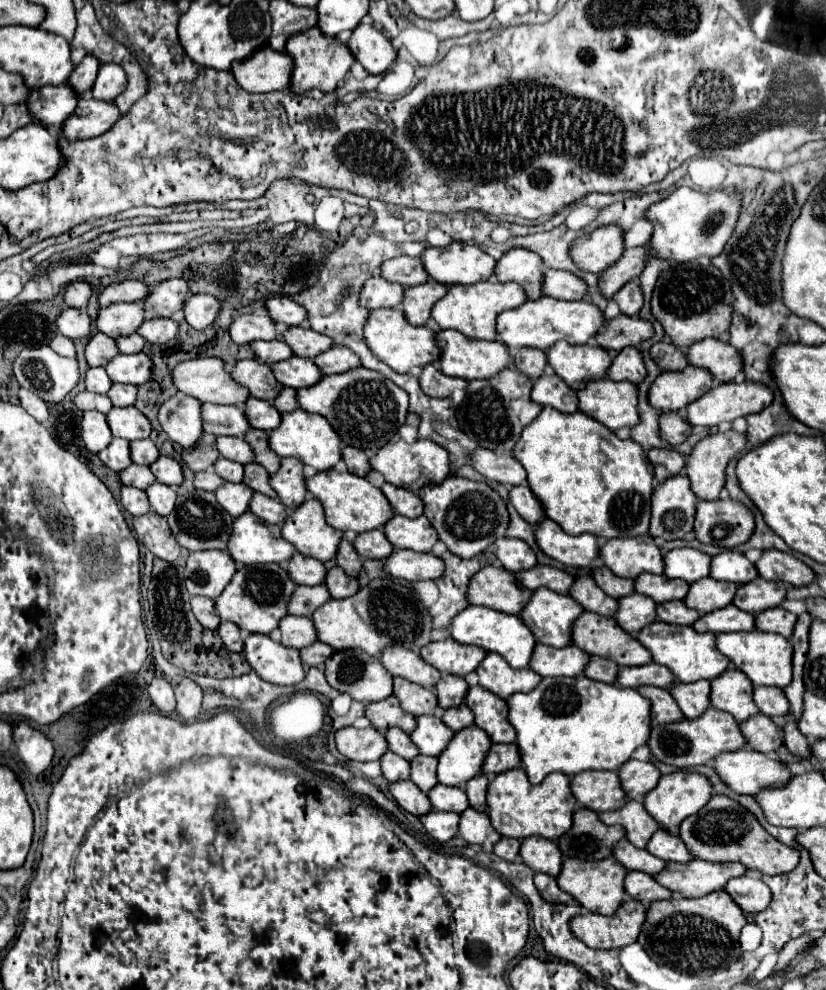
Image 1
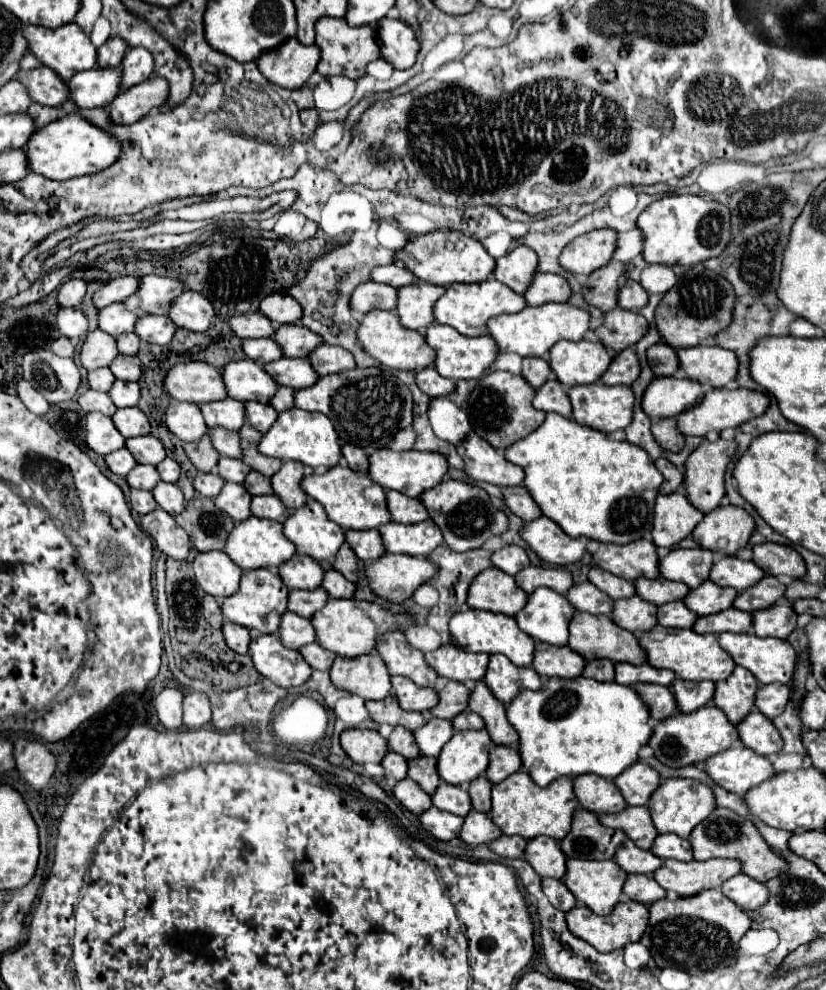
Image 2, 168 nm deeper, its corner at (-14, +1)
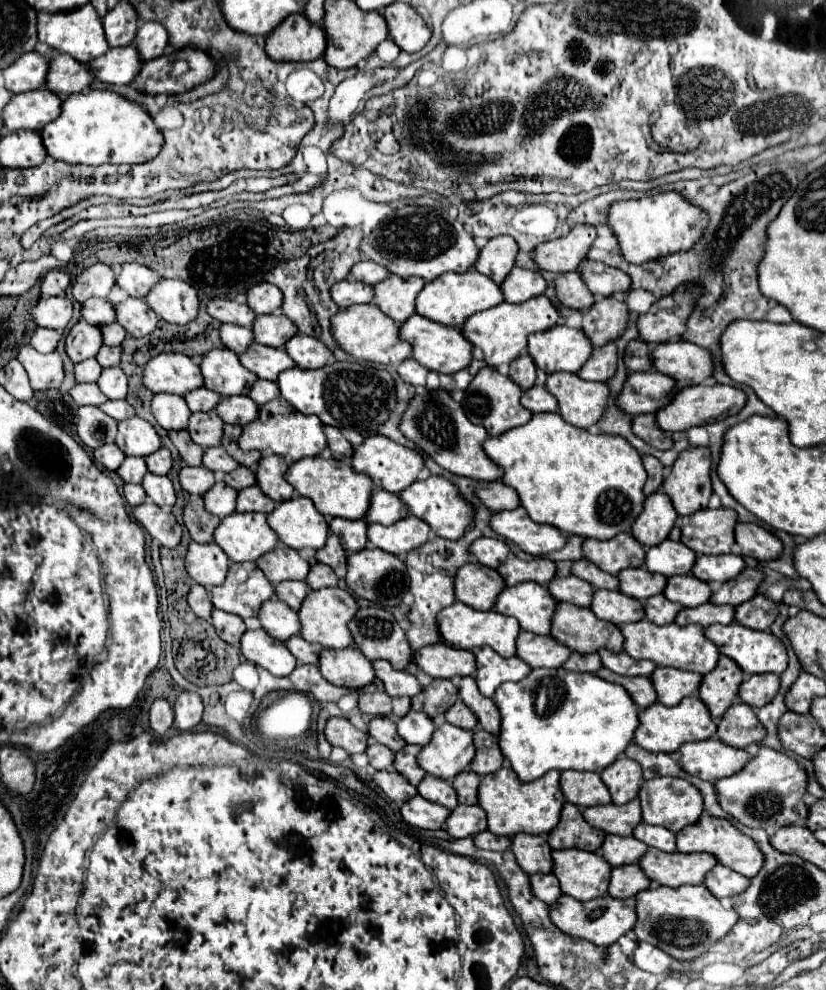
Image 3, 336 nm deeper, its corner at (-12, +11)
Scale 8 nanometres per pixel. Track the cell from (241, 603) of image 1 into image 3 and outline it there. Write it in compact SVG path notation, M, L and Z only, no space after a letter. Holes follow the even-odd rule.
M256 563L230 565L228 577L220 587L210 589L216 609L246 617L256 617L260 605L274 595L274 585Z

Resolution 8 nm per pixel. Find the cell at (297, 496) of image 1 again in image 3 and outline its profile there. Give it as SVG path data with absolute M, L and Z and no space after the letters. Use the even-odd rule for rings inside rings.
M280 455L262 457L256 469L256 481L260 489L276 503L282 503L294 495L294 487L284 479L286 471L288 471L288 463Z

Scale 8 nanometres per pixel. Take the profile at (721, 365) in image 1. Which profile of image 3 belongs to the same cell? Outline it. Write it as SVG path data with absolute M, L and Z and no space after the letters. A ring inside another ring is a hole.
M668 341L652 345L654 367L660 373L674 377L680 387L698 385L712 377L714 361L706 347L694 345L690 341Z

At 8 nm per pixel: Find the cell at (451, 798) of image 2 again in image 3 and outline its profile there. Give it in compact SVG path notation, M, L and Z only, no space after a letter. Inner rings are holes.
M432 775L424 777L424 781L418 785L418 793L424 799L440 803L440 805L444 805L448 809L456 809L456 805L458 805L458 795L456 795L456 789L452 787L452 783L436 779Z

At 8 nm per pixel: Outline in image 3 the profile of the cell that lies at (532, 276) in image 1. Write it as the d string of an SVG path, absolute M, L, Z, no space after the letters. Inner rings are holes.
M494 237L488 241L486 247L480 249L480 257L474 269L502 285L516 265L516 255L518 243L512 237Z

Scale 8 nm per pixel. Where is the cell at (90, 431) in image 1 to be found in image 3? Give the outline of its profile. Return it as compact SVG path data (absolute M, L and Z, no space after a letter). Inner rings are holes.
M86 405L78 409L78 437L82 439L84 445L90 449L102 447L106 443L114 443L116 439L116 421L98 407Z

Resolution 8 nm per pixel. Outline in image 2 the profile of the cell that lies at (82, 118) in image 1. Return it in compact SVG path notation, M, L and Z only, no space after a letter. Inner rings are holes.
M150 77L144 83L130 87L130 91L122 91L110 103L114 123L136 123L152 109L158 109L162 103L166 103L168 93L170 89L166 87L166 81L158 77Z

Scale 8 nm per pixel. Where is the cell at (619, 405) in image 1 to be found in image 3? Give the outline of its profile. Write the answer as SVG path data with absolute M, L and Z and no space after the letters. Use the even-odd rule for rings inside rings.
M552 373L546 379L546 387L558 399L560 415L576 425L590 427L604 417L610 387L600 381L584 381L576 373Z

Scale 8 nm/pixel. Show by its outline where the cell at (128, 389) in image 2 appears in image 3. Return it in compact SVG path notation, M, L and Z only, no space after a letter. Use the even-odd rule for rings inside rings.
M120 367L104 369L98 379L98 387L108 399L126 399L126 393L128 393L128 381Z

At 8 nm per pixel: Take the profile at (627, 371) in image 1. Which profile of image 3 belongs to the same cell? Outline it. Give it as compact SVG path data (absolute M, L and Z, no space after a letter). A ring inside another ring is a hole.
M608 343L592 351L592 357L584 363L578 375L584 377L586 381L608 381L614 377L616 367L618 367L616 343Z

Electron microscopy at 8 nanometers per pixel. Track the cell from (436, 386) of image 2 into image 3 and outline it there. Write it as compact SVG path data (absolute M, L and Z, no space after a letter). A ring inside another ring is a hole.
M406 359L398 365L398 375L410 385L426 385L428 373L430 371L420 363L416 363L416 359Z

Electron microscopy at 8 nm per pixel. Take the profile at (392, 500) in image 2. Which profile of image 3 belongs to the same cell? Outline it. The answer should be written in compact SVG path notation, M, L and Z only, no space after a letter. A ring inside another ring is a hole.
M384 489L372 491L370 509L368 509L368 517L366 517L368 523L390 525L390 523L404 519L406 515L408 515L408 507L404 505L404 501L398 495L388 493Z

